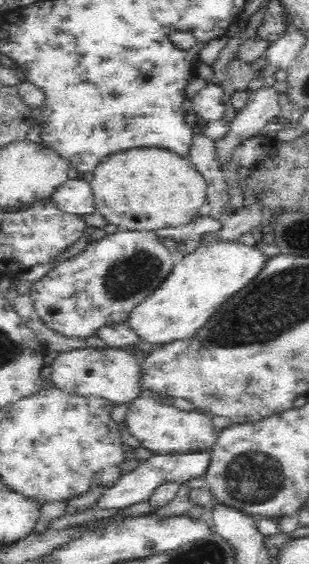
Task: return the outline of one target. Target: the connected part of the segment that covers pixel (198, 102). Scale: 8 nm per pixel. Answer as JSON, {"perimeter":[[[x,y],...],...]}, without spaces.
{"perimeter":[[[219,83],[207,84],[192,98],[194,112],[203,120],[223,118],[227,95]]]}

